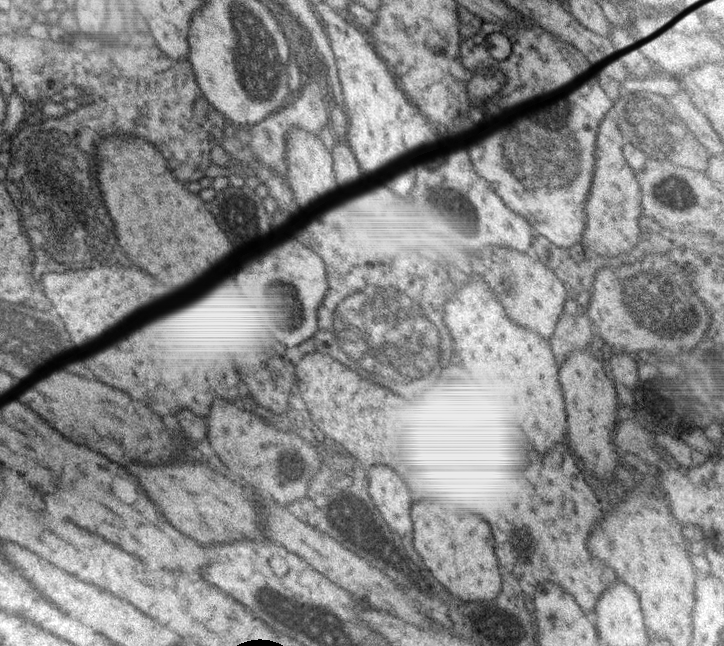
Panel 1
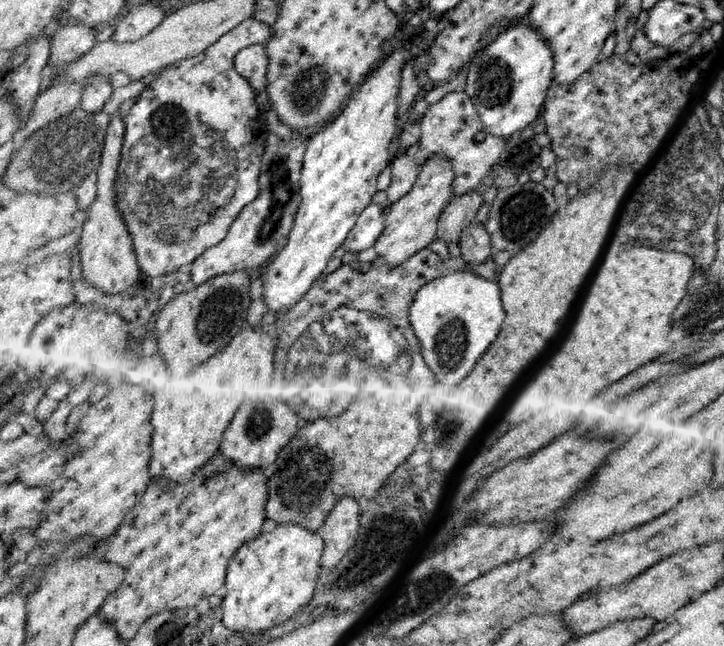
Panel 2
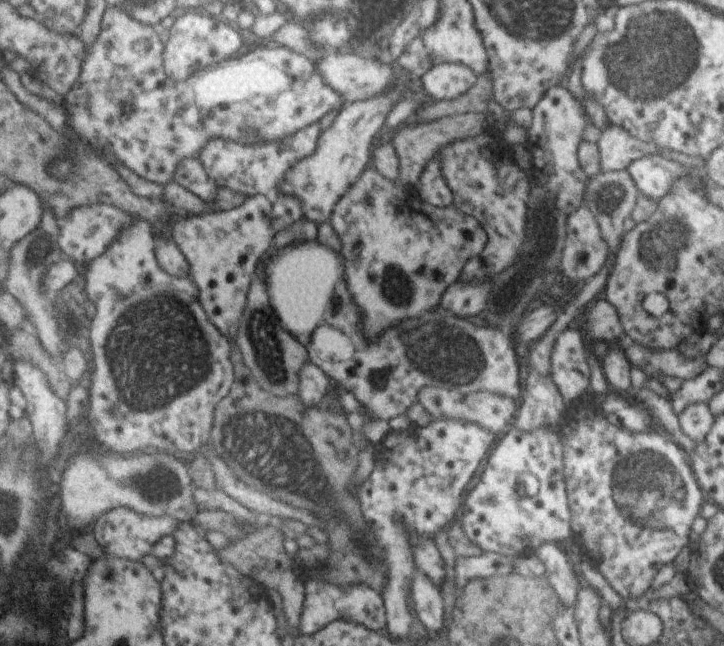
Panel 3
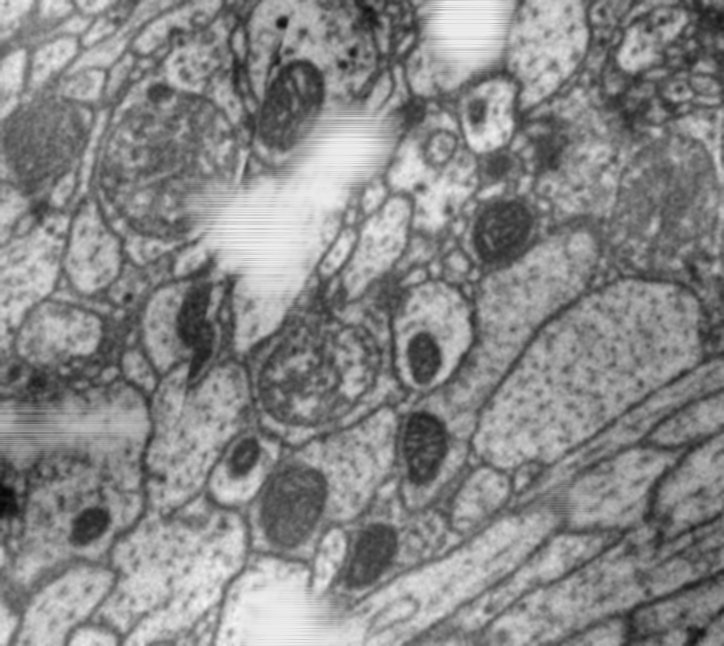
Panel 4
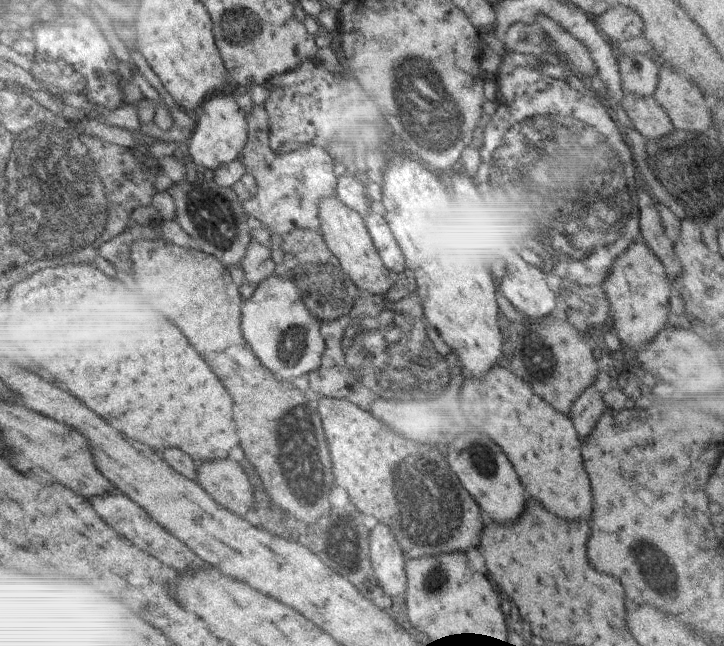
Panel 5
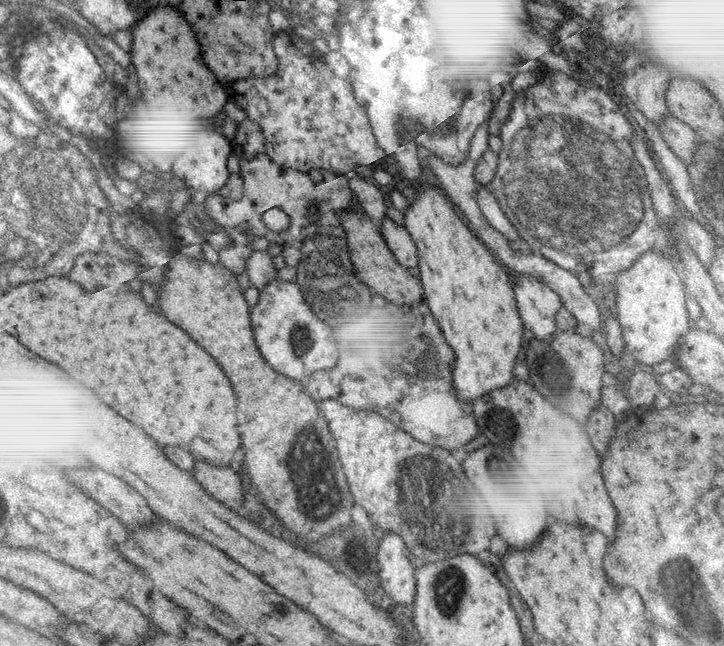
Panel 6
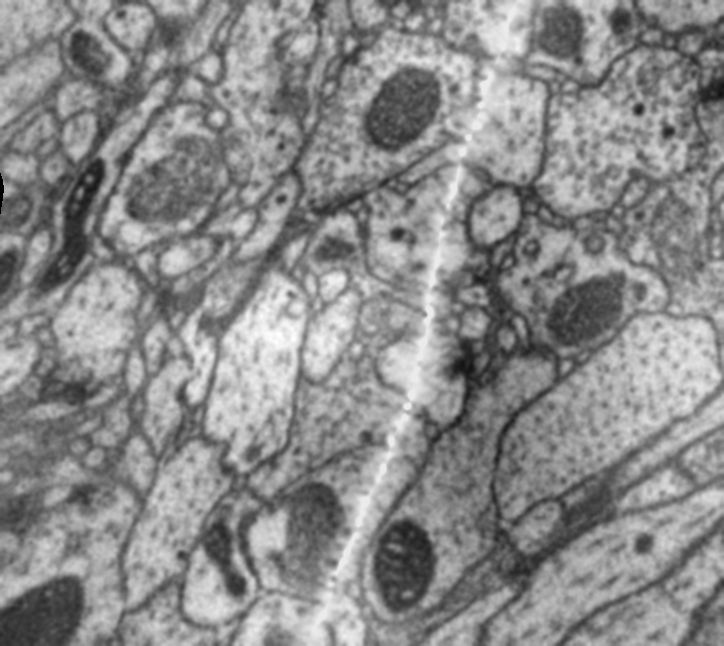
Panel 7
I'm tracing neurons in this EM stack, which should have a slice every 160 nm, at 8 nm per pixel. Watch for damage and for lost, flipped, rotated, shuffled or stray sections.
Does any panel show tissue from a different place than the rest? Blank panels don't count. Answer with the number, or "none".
3

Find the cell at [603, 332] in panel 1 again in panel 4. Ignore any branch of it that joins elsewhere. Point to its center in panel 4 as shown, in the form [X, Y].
[53, 333]

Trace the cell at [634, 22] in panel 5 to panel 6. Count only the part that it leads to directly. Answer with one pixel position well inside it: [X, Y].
[625, 26]

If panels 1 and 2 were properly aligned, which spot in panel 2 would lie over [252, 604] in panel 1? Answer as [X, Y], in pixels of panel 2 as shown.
[438, 597]

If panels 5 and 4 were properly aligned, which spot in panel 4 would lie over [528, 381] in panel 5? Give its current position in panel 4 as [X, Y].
[191, 400]

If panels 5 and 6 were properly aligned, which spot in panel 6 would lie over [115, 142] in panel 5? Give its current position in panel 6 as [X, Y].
[101, 150]

